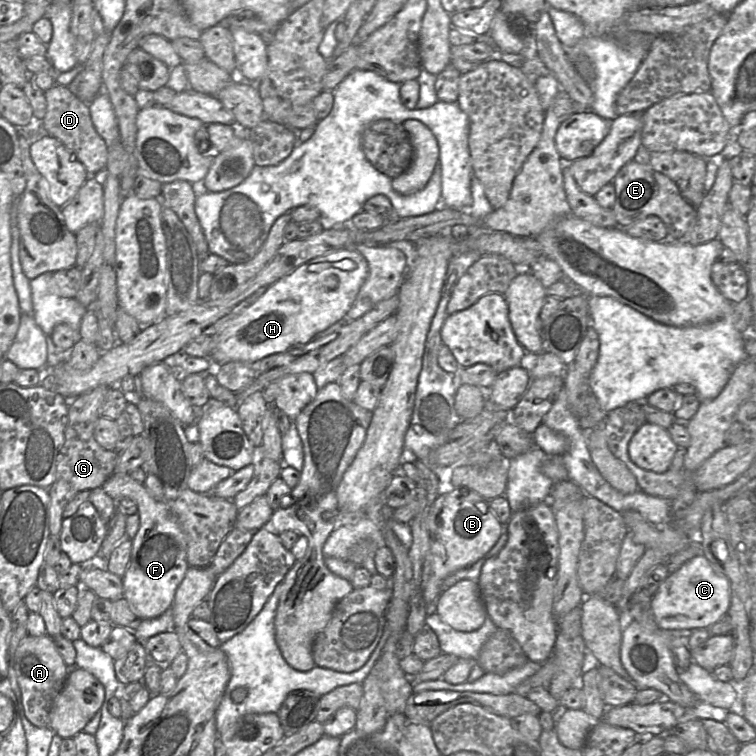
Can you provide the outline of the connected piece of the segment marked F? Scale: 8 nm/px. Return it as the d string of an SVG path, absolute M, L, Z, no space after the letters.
M113 473L101 488L115 501L130 498L136 502L139 529L132 539L130 562L122 577L124 598L141 620L159 617L172 608L176 590L189 568L187 538L167 501L156 501L127 473Z

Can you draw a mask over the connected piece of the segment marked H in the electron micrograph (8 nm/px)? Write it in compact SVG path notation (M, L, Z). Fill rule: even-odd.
M354 248L339 249L309 260L297 267L291 273L279 279L253 304L246 307L238 315L227 321L223 325L223 329L213 337L213 349L209 358L217 364L225 364L232 361L252 364L269 355L286 352L295 346L303 346L307 344L315 334L325 330L346 316L353 305L361 286L365 282L368 272L368 262ZM343 259L351 260L354 267L348 270L336 267L336 263ZM331 275L337 277L338 284L333 289L327 289L323 285L323 282Z

